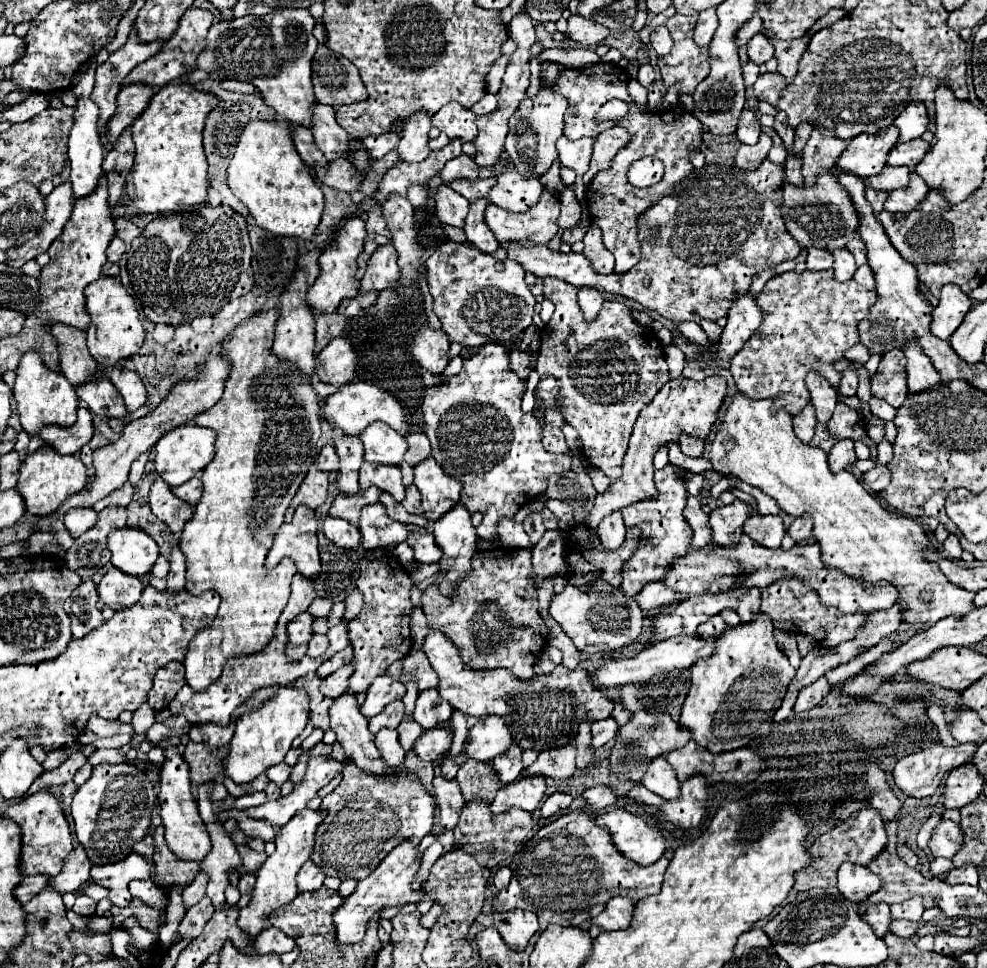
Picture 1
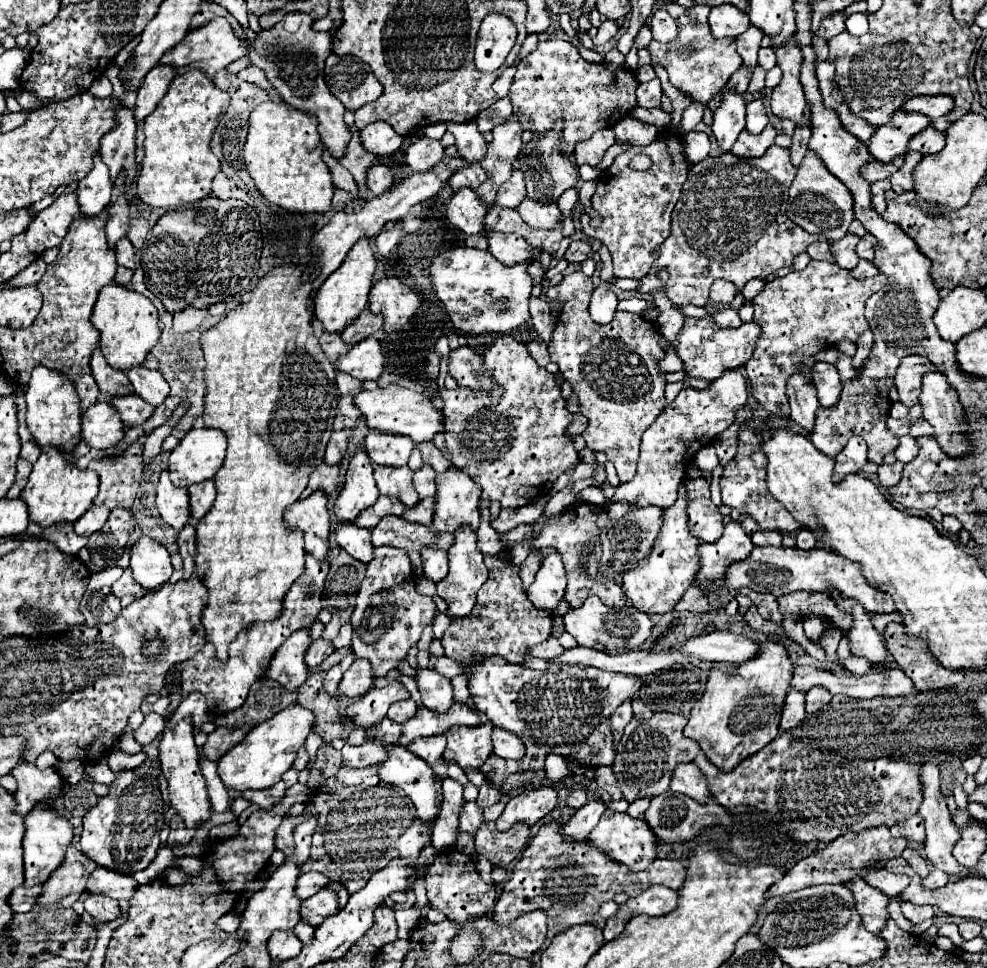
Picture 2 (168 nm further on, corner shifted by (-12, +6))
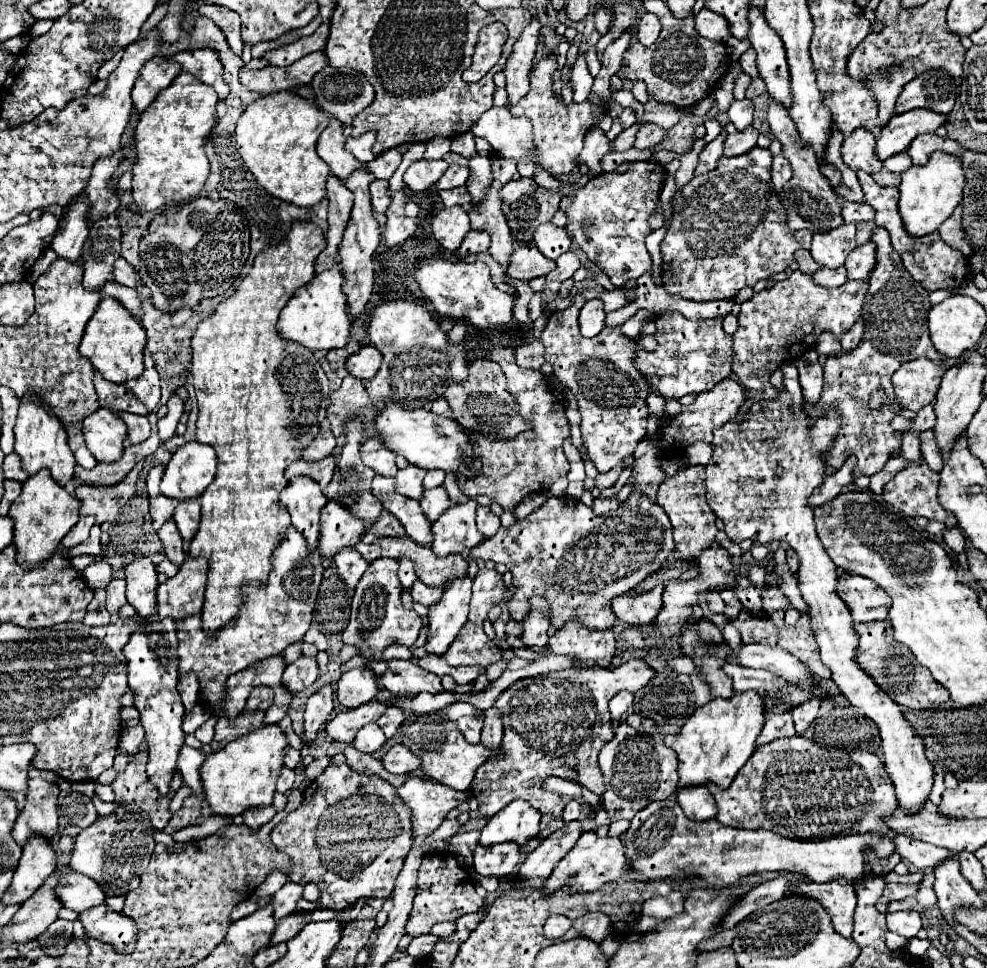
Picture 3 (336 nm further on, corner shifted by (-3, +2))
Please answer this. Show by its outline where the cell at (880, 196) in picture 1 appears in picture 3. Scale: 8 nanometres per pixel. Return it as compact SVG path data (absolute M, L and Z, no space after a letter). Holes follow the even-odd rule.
M843 203L843 221L845 223L865 223L873 219L875 209L869 203Z

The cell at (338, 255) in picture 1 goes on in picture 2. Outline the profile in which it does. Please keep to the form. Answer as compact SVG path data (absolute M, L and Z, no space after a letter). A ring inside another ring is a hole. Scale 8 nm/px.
M360 237L346 255L344 263L320 285L314 297L314 317L322 321L326 331L330 333L342 331L360 315L362 309L368 307L368 291L372 287L374 269L376 269L376 257L372 251L372 241L368 237Z

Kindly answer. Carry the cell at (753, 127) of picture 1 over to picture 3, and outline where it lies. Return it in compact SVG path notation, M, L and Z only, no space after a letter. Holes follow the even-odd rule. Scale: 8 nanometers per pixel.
M749 99L733 101L729 107L729 119L737 129L749 127L753 121L753 103Z

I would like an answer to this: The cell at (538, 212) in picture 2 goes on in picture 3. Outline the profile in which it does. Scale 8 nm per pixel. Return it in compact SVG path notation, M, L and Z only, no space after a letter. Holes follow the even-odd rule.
M543 223L535 231L535 245L547 259L557 259L561 253L569 251L573 241L563 227L553 223Z

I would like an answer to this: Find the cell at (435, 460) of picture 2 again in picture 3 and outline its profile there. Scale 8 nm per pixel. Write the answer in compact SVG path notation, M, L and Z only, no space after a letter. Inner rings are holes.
M429 471L423 479L423 487L425 489L433 489L433 487L439 487L443 485L443 479L445 479L445 473L443 471Z

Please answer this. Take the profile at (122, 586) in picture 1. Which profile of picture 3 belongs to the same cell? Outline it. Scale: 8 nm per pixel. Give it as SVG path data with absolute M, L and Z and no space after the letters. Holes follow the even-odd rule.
M111 579L111 583L107 585L107 611L117 613L125 603L127 603L125 581L123 579Z

